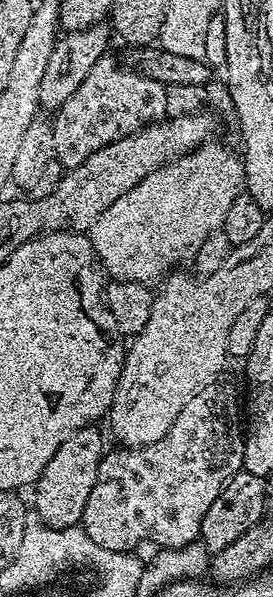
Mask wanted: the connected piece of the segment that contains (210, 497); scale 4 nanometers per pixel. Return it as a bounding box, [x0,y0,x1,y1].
[80,386,246,552]

